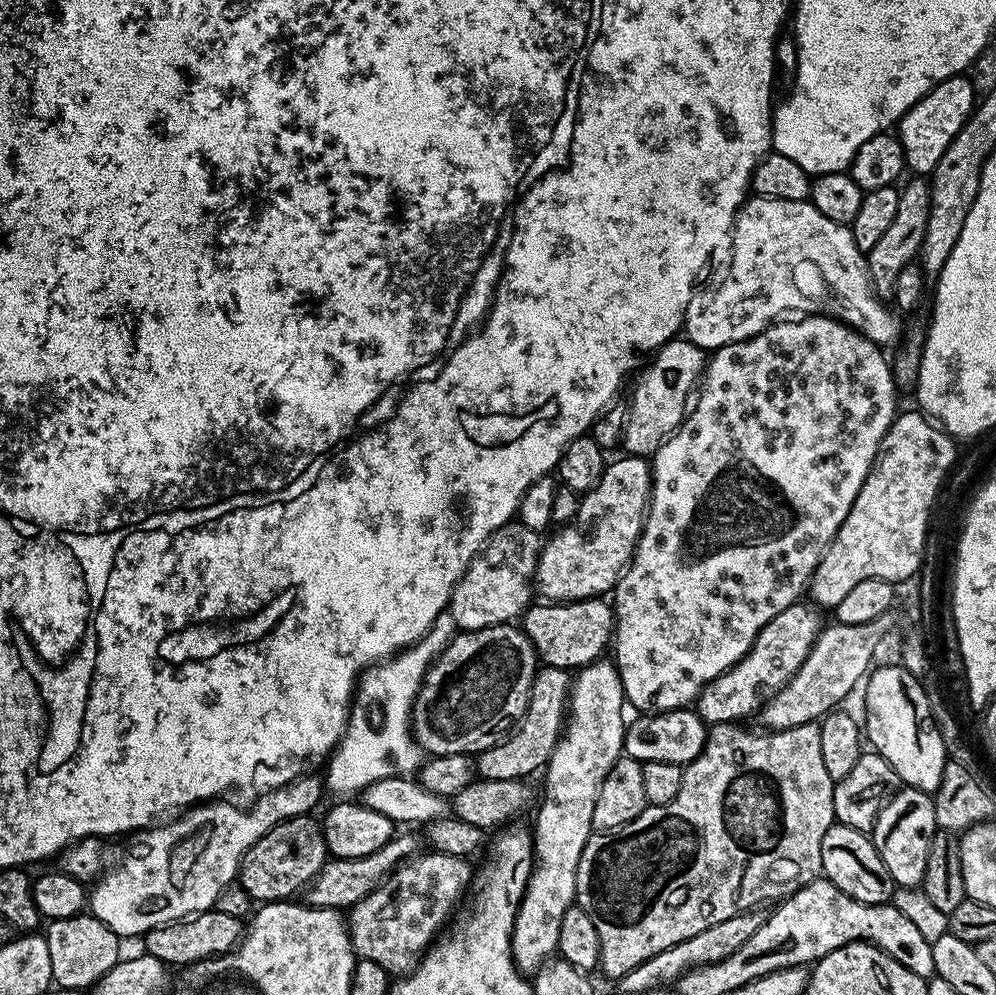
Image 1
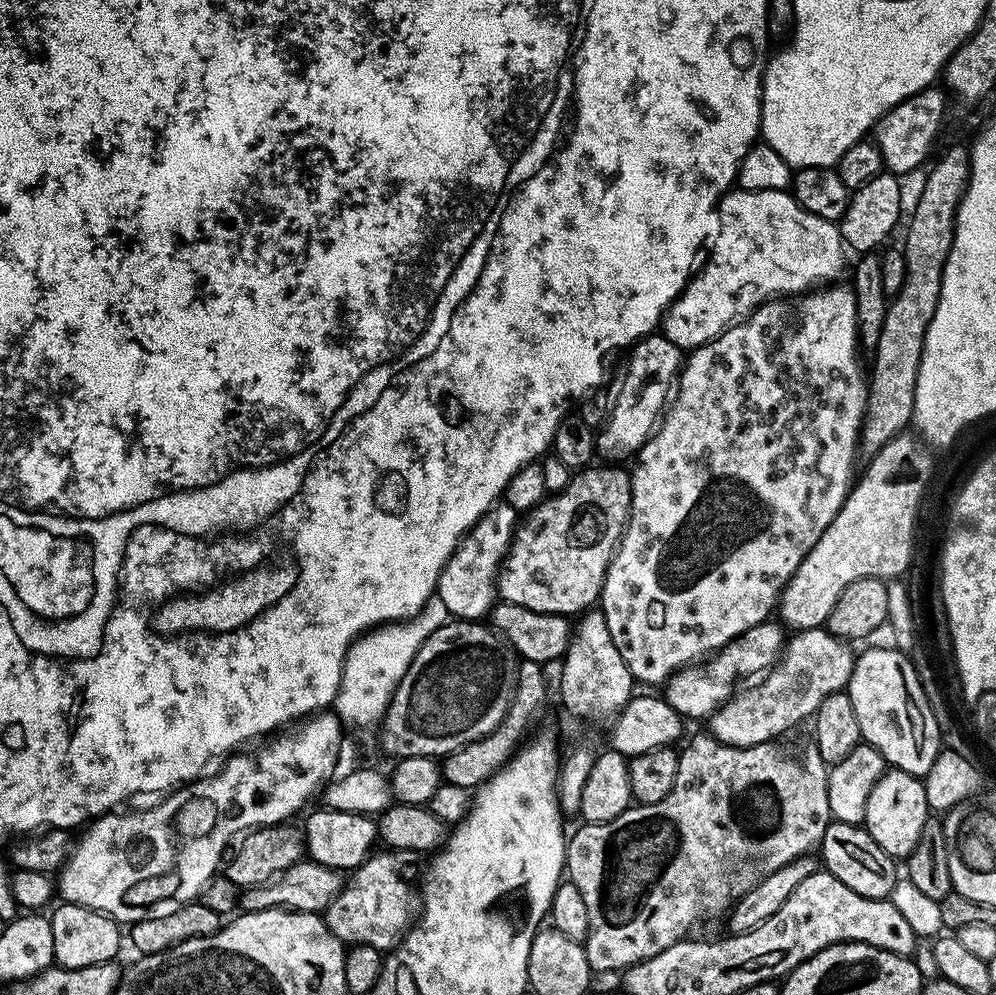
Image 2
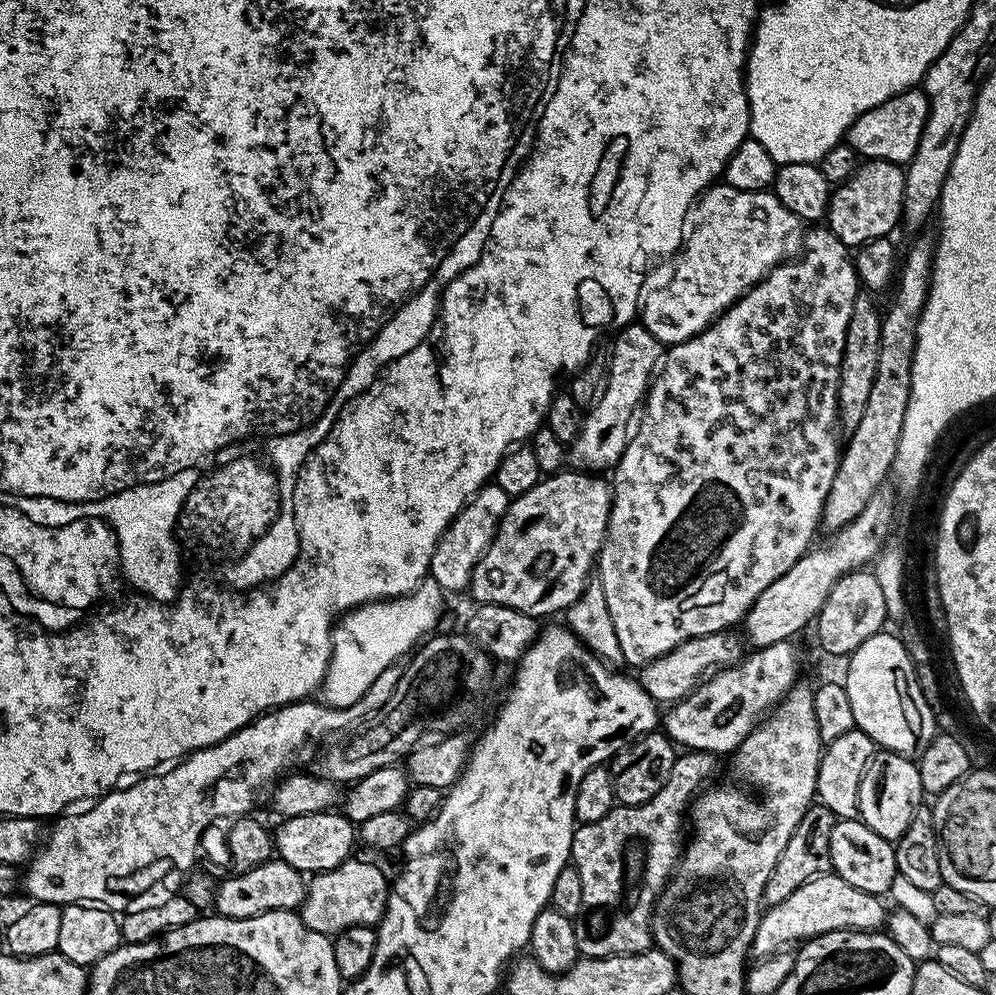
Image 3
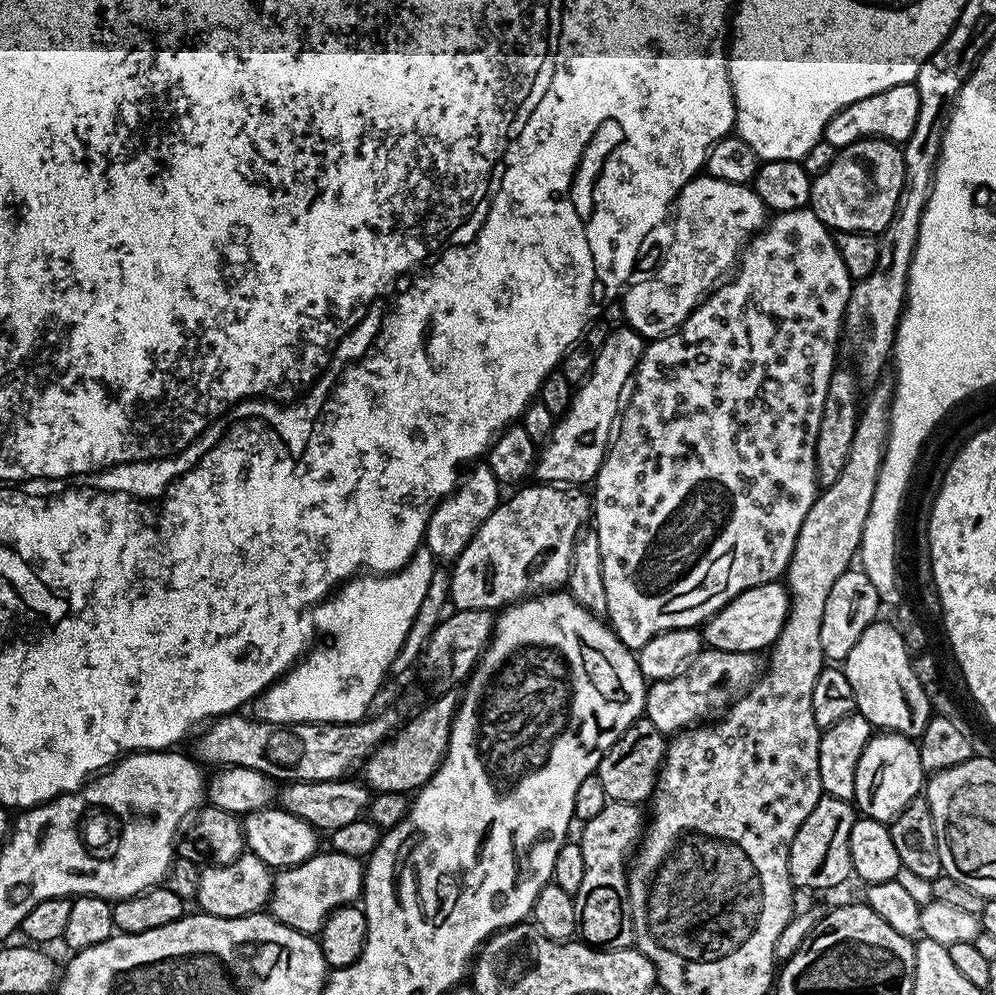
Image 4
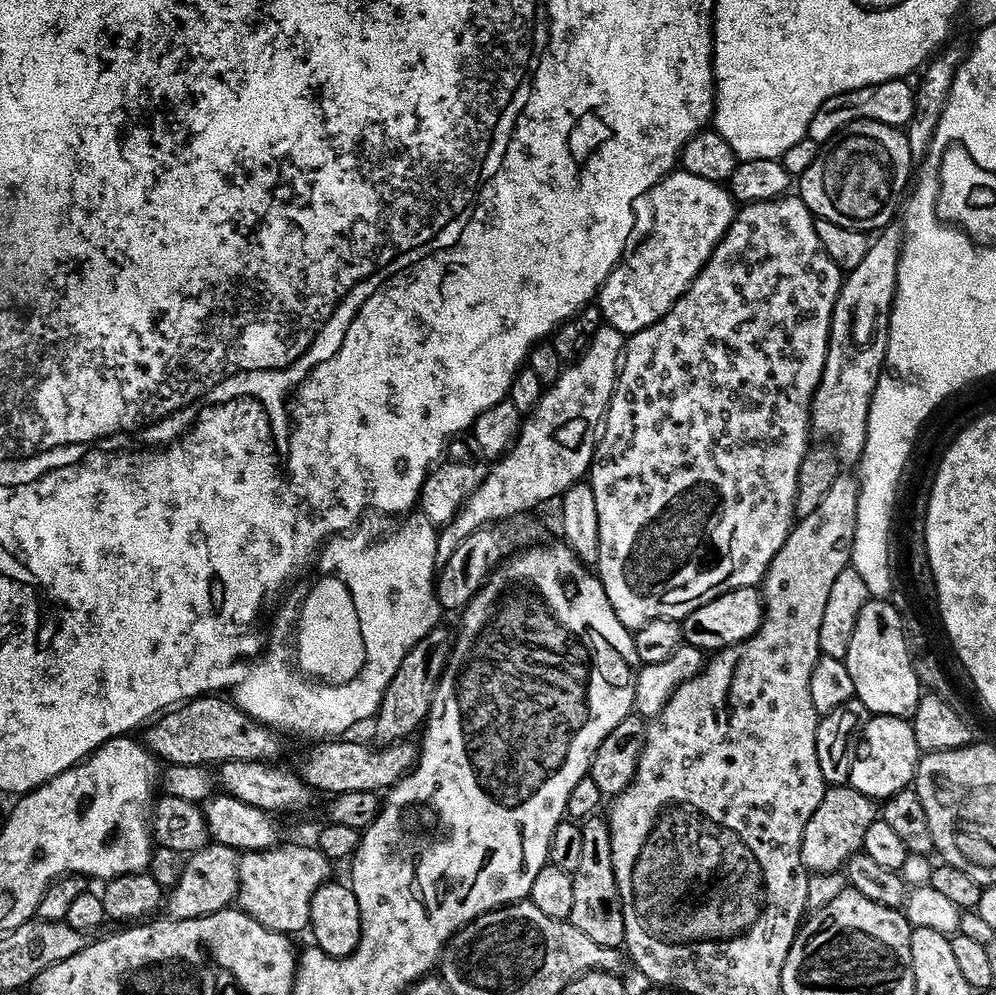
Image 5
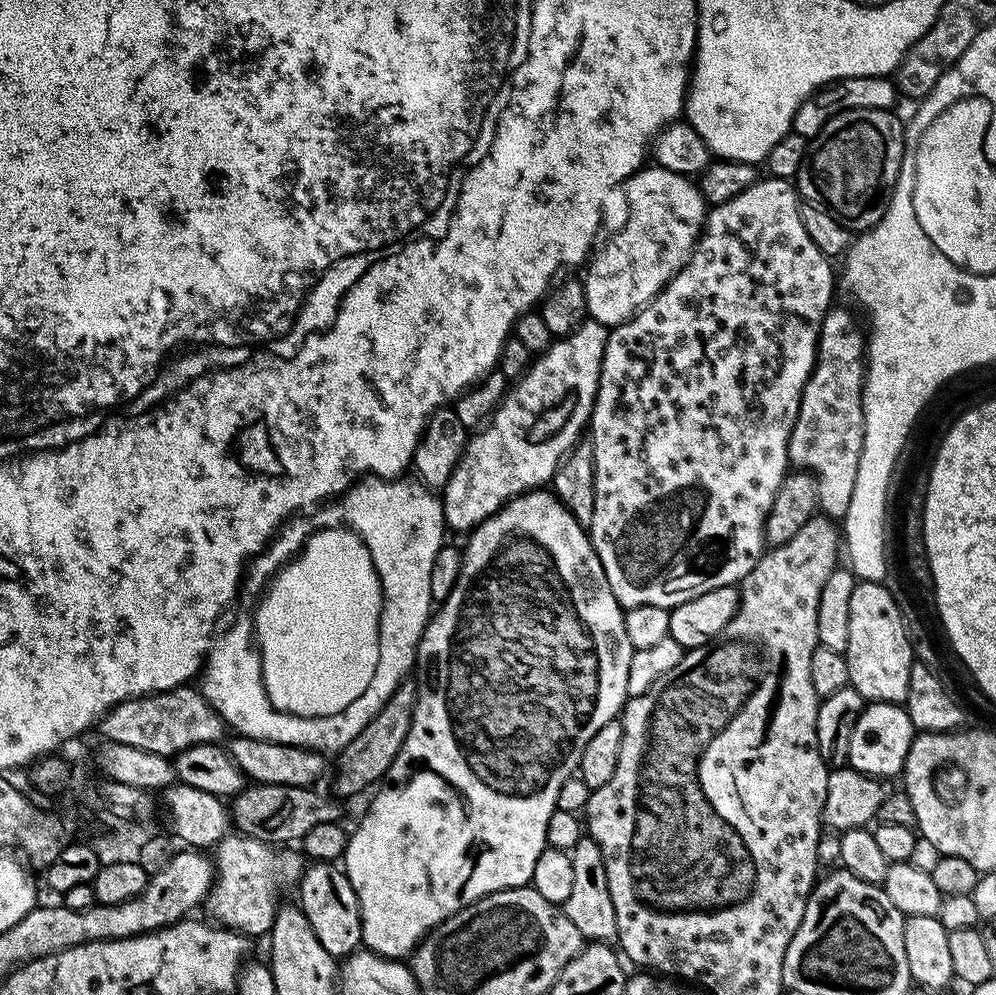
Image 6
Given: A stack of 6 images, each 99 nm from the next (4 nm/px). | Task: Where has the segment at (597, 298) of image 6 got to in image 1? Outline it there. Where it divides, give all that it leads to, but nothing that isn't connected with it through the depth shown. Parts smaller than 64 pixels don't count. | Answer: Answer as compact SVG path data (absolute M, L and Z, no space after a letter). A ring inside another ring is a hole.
M753 195L736 213L736 221L732 223L731 248L732 257L728 265L718 269L708 281L705 279L692 293L690 306L686 306L682 332L690 342L694 342L694 346L715 350L749 340L777 323L785 314L829 316L831 320L839 320L881 346L895 345L899 341L902 324L896 321L897 313L872 291L868 262L865 253L860 252L854 242L851 227L830 222L830 218L826 218L826 214L818 214L808 200Z

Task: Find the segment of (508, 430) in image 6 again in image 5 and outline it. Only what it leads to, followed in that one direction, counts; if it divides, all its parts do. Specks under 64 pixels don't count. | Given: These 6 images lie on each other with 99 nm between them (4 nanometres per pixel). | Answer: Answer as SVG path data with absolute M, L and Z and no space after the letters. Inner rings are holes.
M601 323L588 340L588 349L567 366L561 367L555 380L545 387L536 408L523 417L520 433L512 443L512 449L485 471L484 480L470 494L470 498L460 507L460 512L439 529L436 537L436 562L444 565L462 541L479 528L511 520L513 516L531 513L535 504L555 501L564 491L585 479L592 467L592 456L596 452L596 441L601 431L608 403L614 394L616 376L620 372L620 361L624 355L625 333L614 330L614 326Z

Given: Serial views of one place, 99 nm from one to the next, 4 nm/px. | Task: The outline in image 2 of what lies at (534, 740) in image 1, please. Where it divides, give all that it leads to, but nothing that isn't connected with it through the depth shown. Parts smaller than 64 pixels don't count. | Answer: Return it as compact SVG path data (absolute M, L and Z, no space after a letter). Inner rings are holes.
M520 660L520 676L516 680L516 694L504 720L490 734L462 746L456 752L443 757L442 780L445 784L453 784L467 790L475 790L493 776L502 765L516 752L521 744L529 739L532 727L548 700L548 680L544 677L545 669L533 660Z

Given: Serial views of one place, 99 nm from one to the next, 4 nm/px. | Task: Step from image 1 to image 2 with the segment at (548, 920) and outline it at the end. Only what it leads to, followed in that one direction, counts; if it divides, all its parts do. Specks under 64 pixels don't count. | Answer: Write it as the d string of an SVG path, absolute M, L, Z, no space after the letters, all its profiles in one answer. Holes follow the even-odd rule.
M589 610L575 621L572 641L560 666L560 704L564 707L560 728L566 739L580 741L569 752L563 753L556 793L561 809L576 814L580 811L586 778L590 778L590 770L598 755L591 742L584 739L591 734L595 724L607 725L615 721L634 695L634 681L626 662L622 662L622 654L618 654L618 646L614 646L614 638L610 638L610 626L606 626L604 613L599 610Z

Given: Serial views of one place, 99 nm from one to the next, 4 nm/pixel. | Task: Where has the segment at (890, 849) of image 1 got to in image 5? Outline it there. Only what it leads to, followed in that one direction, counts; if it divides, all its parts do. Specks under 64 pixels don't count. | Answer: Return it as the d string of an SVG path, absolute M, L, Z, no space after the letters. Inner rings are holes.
M869 715L861 724L860 736L856 739L854 766L850 766L848 784L870 799L883 802L915 781L921 755L914 730L905 717Z

